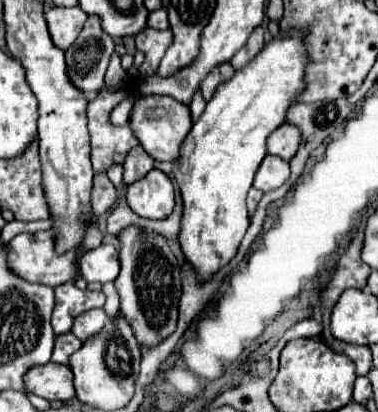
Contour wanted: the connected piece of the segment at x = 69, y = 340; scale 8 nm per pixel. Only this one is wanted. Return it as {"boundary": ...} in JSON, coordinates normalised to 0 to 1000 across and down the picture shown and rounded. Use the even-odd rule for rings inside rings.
{"boundary":[[[180,808],[180,813],[153,813],[148,833],[143,833],[143,857],[138,857],[138,876],[143,881],[164,881],[180,886],[180,871],[190,857],[201,857],[212,847],[217,828],[201,823],[201,813]]]}

